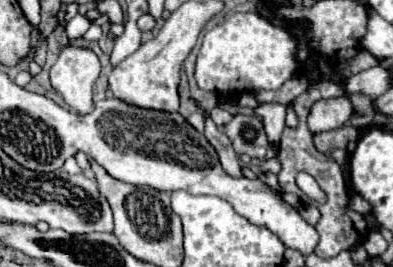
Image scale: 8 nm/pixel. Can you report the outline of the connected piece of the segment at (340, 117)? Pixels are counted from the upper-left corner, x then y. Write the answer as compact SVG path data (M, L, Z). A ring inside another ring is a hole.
M346 96L318 100L308 114L308 128L312 134L336 130L344 126L352 116L354 116L354 106Z

